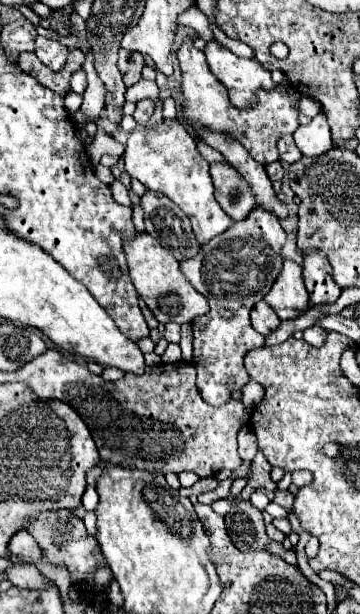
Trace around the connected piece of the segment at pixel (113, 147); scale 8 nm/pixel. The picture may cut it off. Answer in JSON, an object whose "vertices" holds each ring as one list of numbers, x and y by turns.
{"vertices":[[101,128,99,132,93,136,93,142,91,142,89,148,87,148,87,154,91,158,91,162,97,166,99,164,99,158,103,154,111,154,111,156,121,156,124,153,125,147,113,140,111,136,107,136]]}

